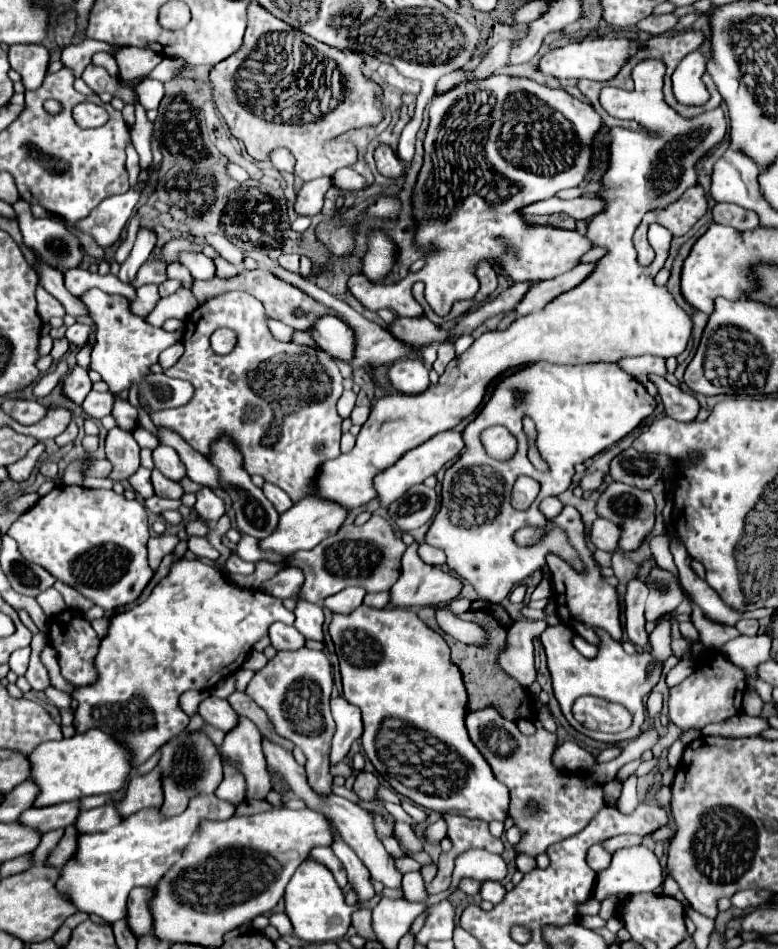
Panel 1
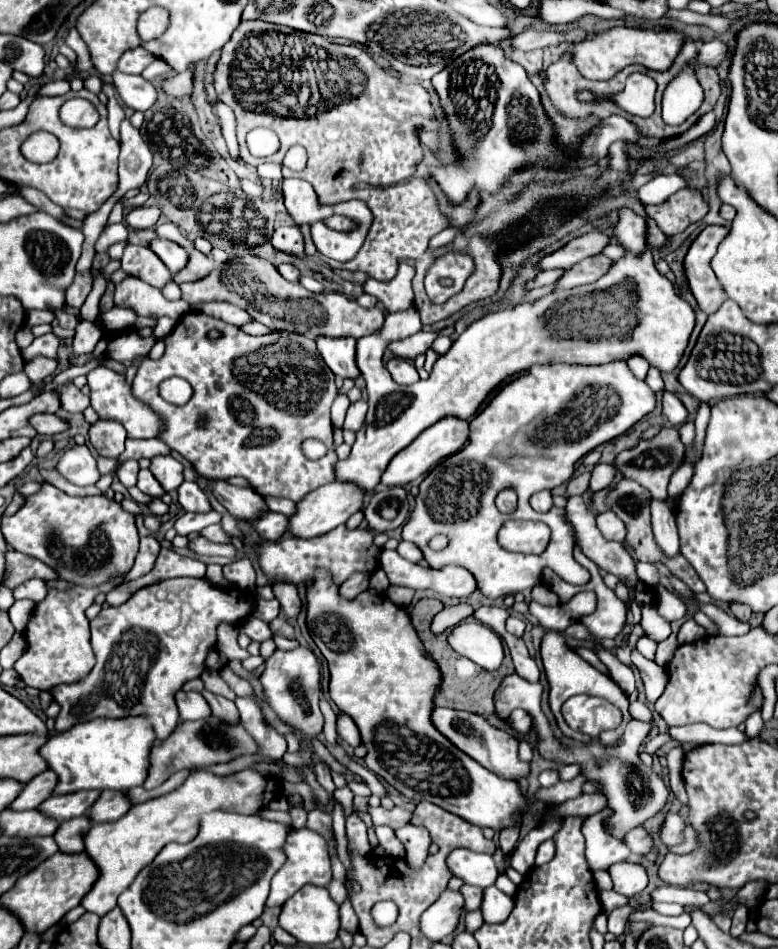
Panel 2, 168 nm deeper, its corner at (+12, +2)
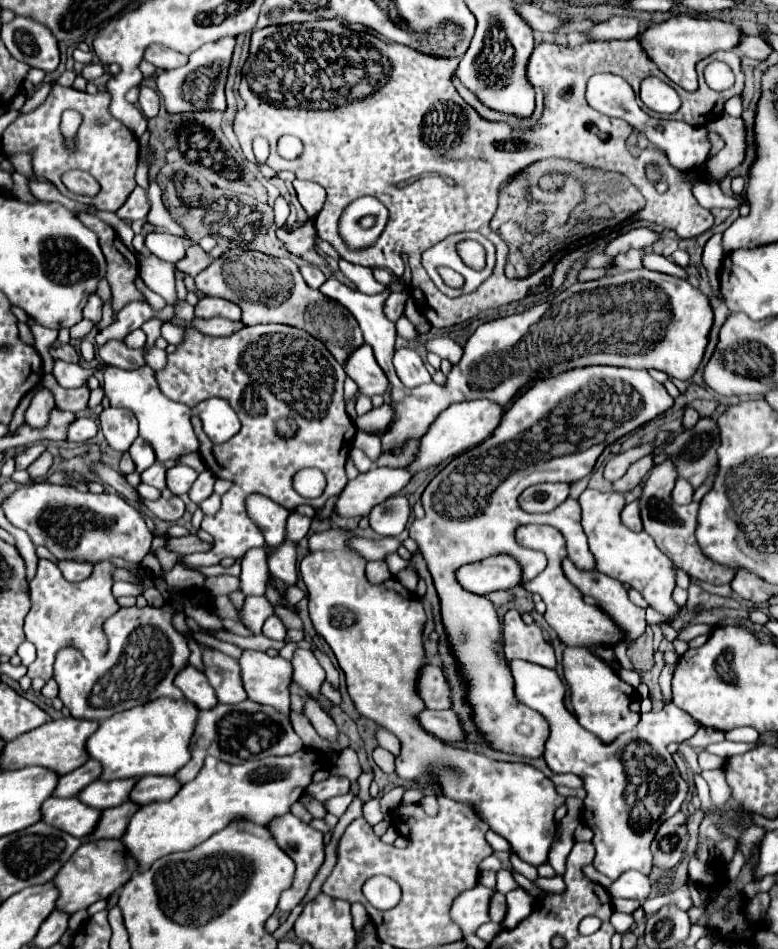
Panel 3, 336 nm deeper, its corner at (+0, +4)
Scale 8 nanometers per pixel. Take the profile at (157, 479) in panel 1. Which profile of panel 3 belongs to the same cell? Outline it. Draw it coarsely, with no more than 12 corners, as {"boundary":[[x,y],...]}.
{"boundary":[[160,462],[144,470],[142,482],[158,490],[166,488],[166,468]]}

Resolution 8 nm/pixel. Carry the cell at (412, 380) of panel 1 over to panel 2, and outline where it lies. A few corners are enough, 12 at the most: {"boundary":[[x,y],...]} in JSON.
{"boundary":[[390,358],[388,372],[396,384],[418,382],[416,368],[402,360]]}

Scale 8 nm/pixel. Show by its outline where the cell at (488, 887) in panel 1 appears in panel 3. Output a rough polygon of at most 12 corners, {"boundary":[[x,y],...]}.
{"boundary":[[518,888],[506,894],[502,928],[518,926],[534,898]]}

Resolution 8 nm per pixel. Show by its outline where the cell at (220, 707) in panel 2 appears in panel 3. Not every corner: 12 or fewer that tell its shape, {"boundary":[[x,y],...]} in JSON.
{"boundary":[[204,650],[206,678],[218,702],[248,698],[240,666],[218,650]]}

